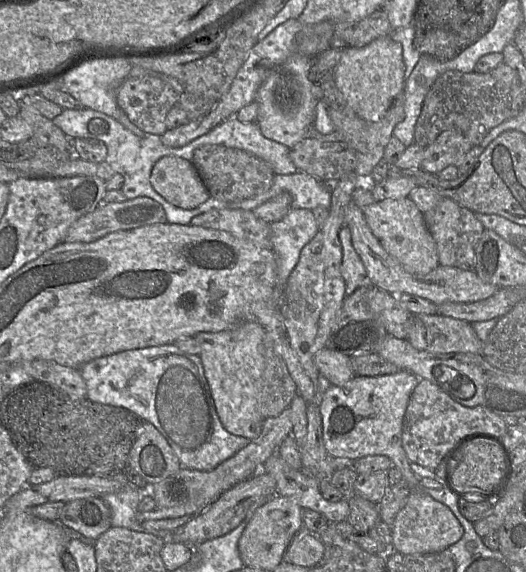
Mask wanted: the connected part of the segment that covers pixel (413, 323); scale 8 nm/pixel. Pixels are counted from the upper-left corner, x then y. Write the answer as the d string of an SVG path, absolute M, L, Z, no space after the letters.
M412 314L406 337L413 347L431 353L474 353L483 355L484 341L478 338L470 322L440 314Z

